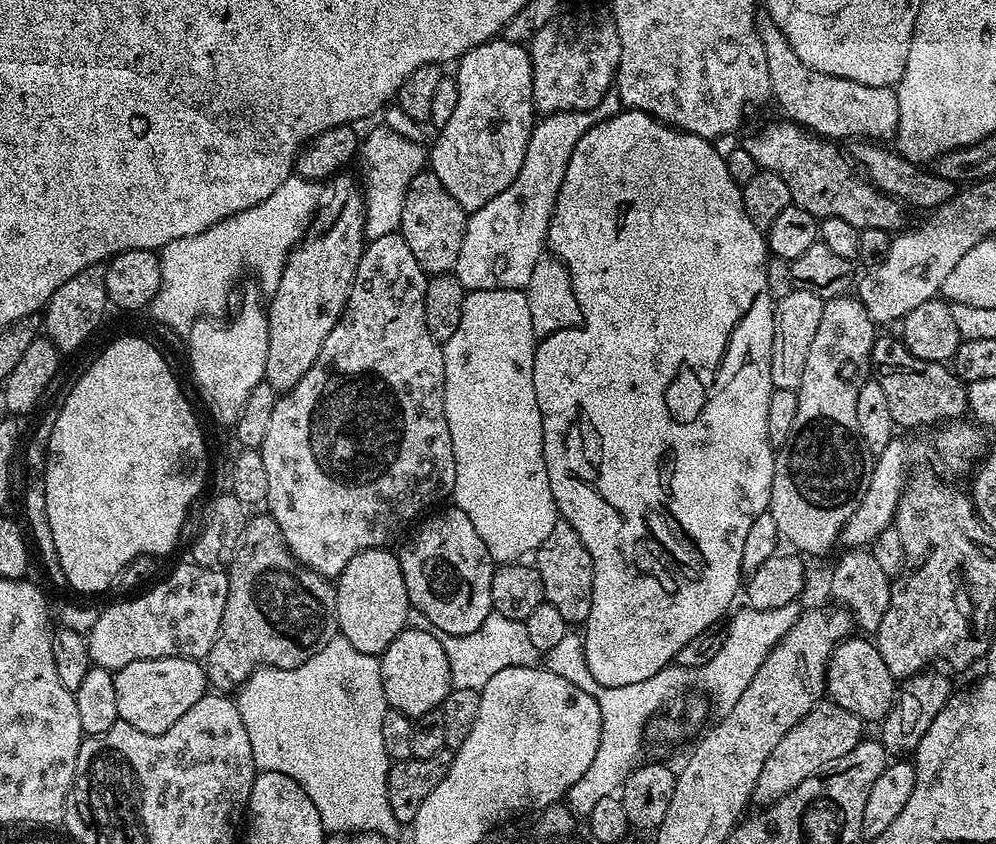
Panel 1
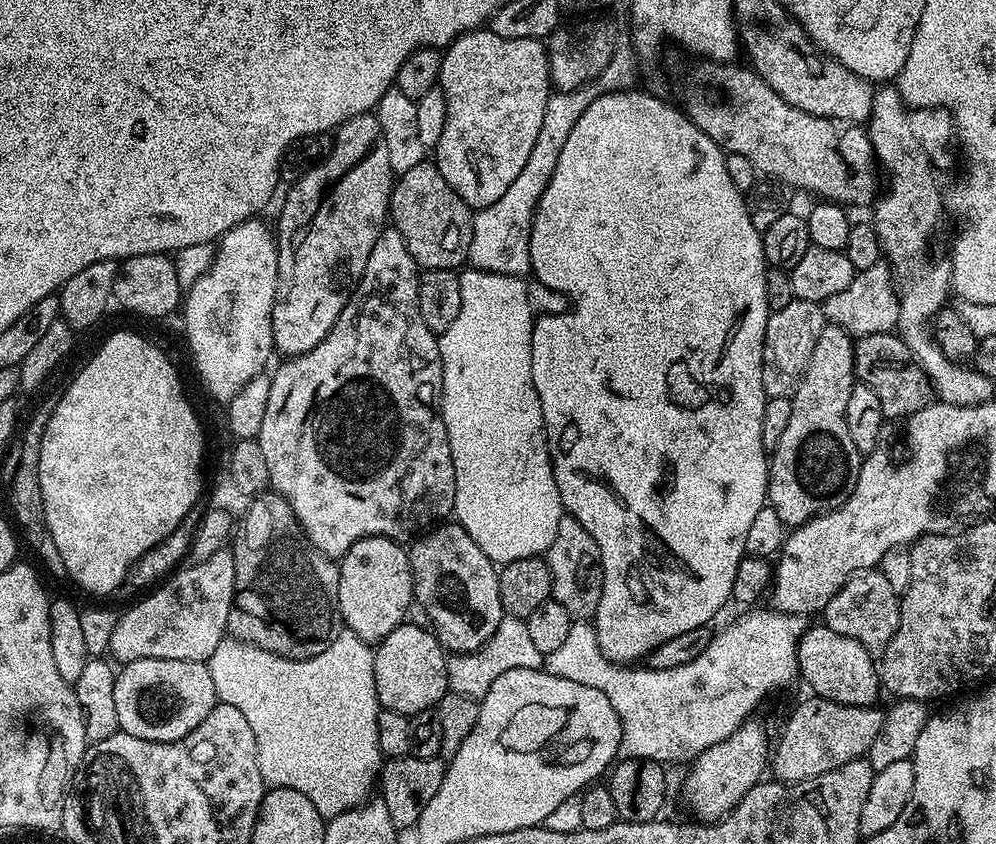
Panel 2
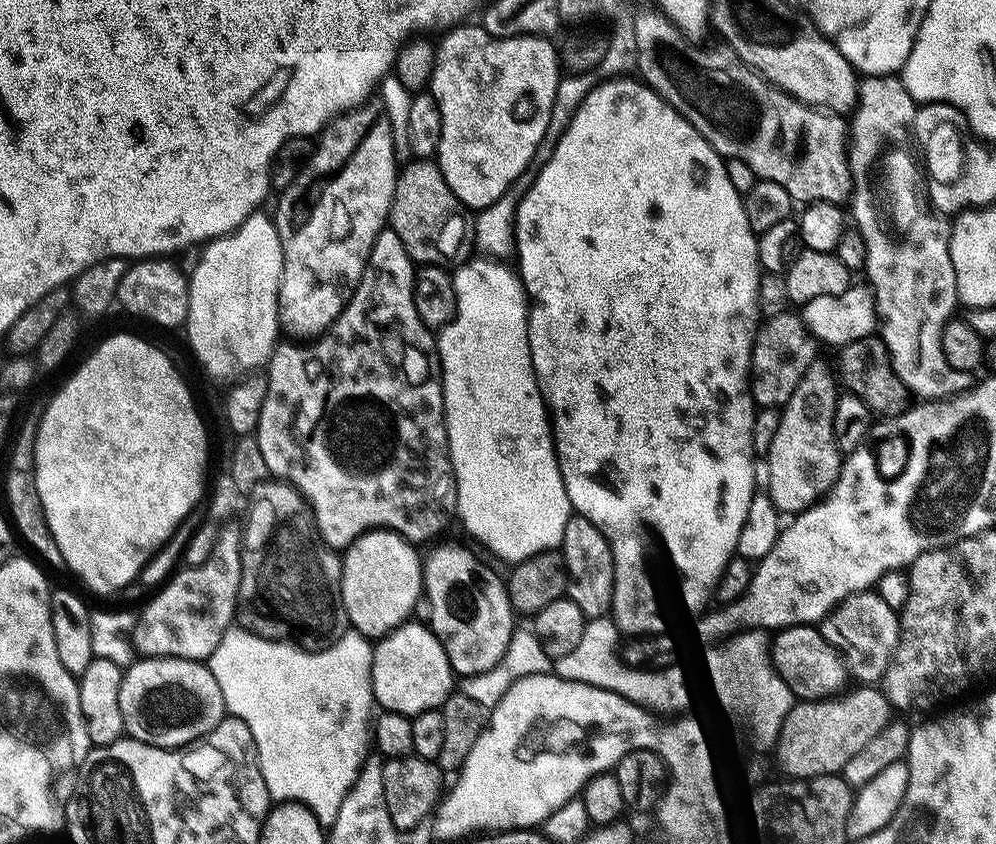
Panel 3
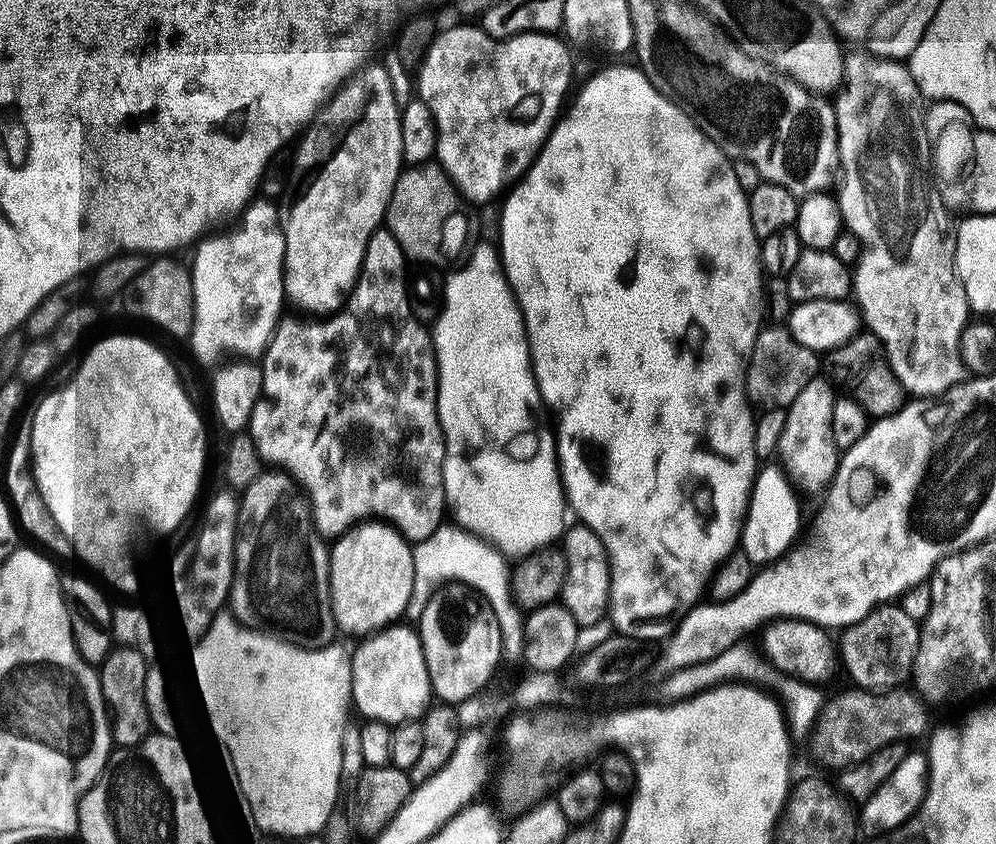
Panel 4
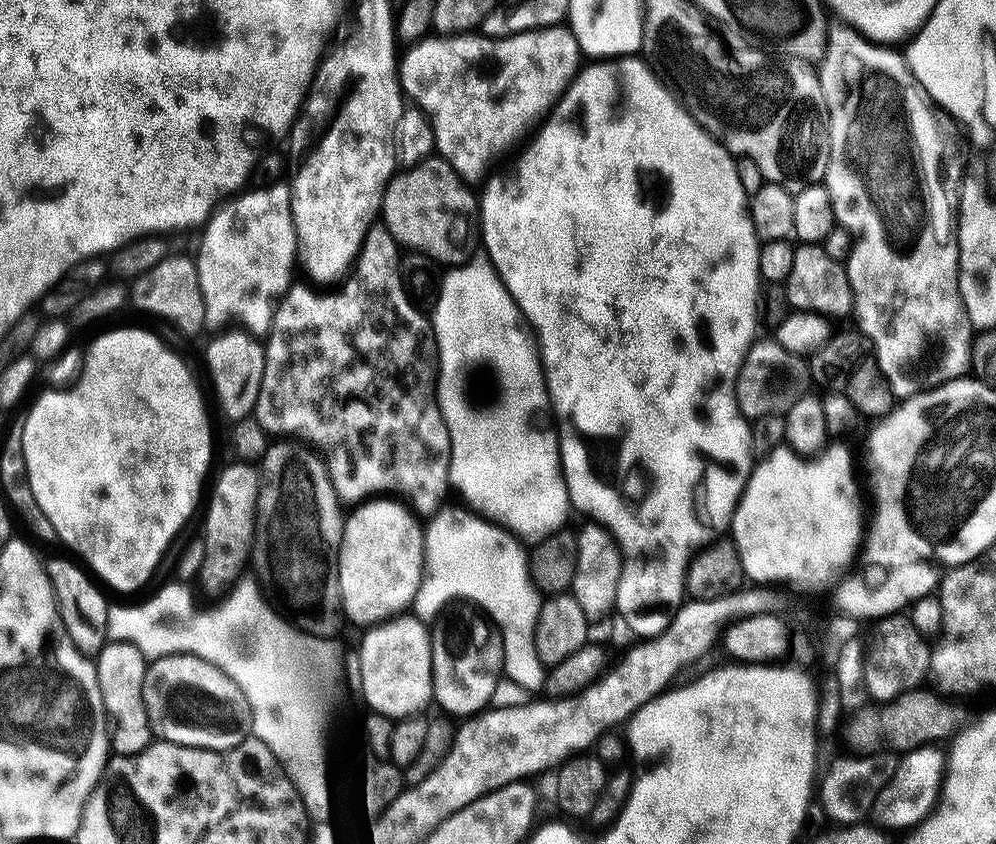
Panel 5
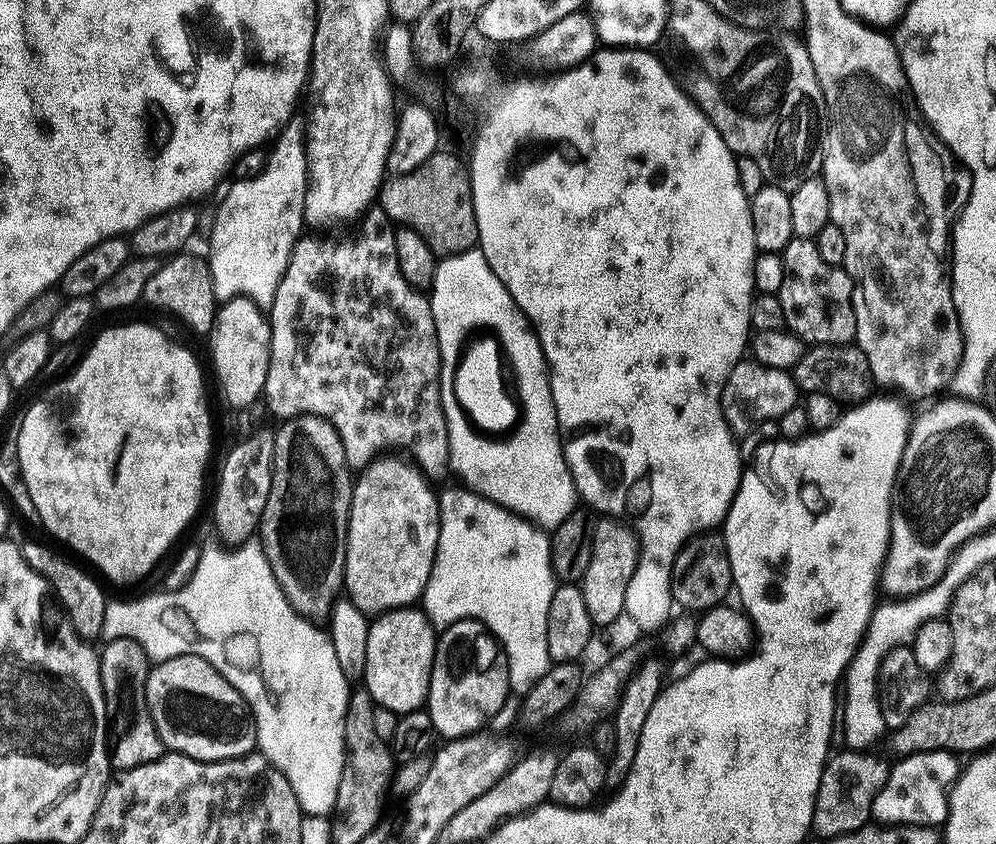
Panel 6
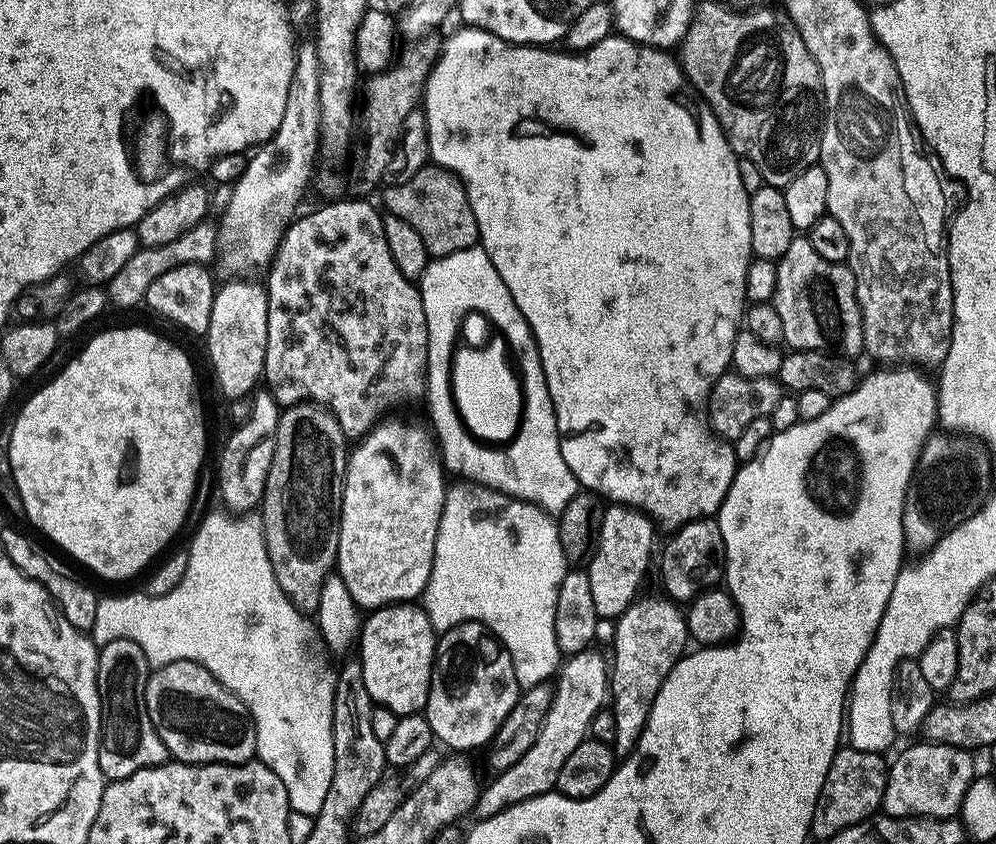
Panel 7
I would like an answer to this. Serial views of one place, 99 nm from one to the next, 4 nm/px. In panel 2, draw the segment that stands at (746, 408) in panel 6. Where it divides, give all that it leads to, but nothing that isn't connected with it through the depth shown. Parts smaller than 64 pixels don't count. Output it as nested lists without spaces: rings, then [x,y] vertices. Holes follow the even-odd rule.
[[[792,300],[790,306],[772,312],[766,322],[764,361],[762,362],[762,386],[765,397],[791,397],[800,380],[806,374],[810,354],[814,354],[814,342],[822,334],[826,317],[823,307],[815,300]]]

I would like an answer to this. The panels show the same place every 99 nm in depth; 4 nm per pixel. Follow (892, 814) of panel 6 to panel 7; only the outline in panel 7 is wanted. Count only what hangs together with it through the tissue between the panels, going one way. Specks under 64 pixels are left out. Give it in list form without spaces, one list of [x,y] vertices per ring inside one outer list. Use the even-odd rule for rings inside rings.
[[[923,743],[910,745],[896,761],[891,761],[888,784],[884,788],[883,815],[947,820],[955,817],[963,809],[968,788],[978,776],[976,764],[972,761],[973,753],[967,748],[955,748],[949,744]]]

